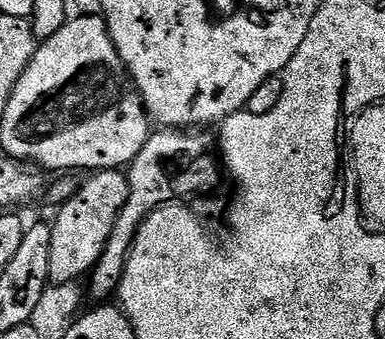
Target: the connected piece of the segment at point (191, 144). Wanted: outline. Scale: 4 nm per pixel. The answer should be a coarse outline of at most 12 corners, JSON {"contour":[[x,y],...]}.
{"contour":[[156,129],[126,168],[128,196],[90,272],[92,295],[120,290],[148,215],[173,202],[168,159],[202,151],[195,134]]}

